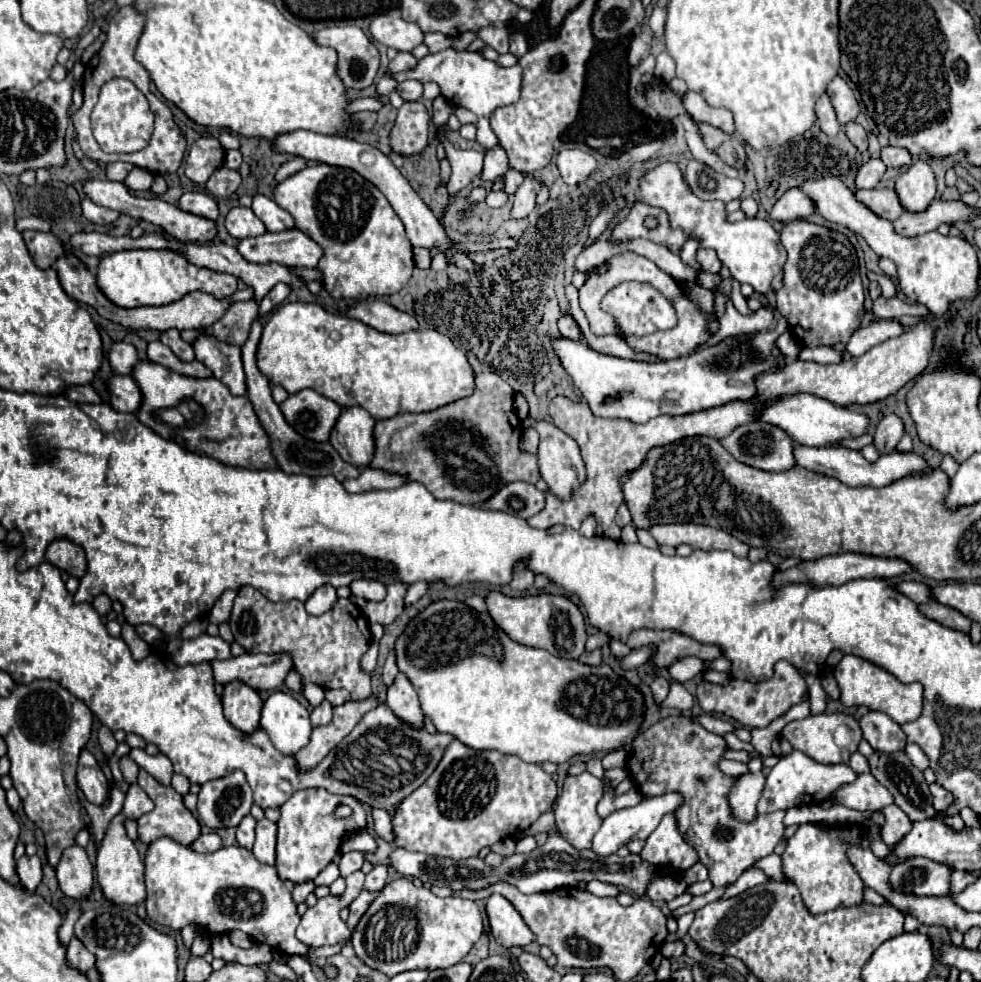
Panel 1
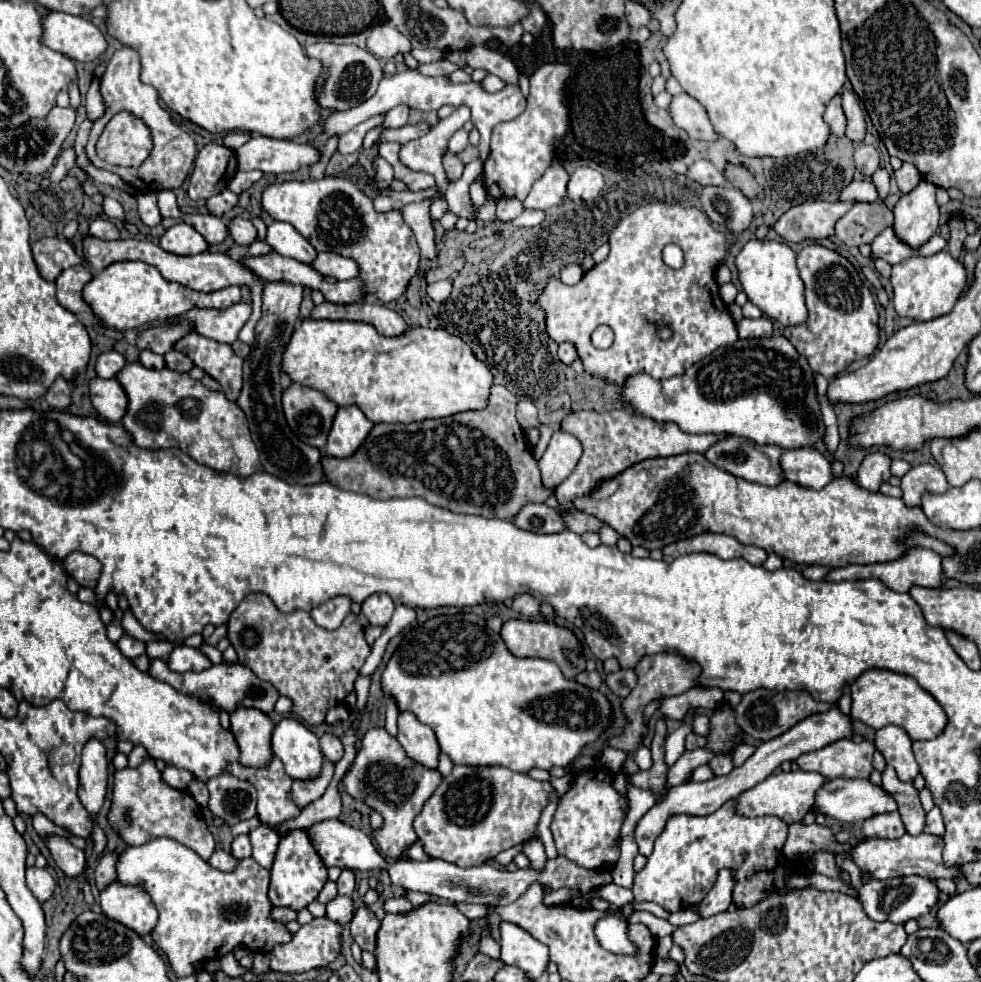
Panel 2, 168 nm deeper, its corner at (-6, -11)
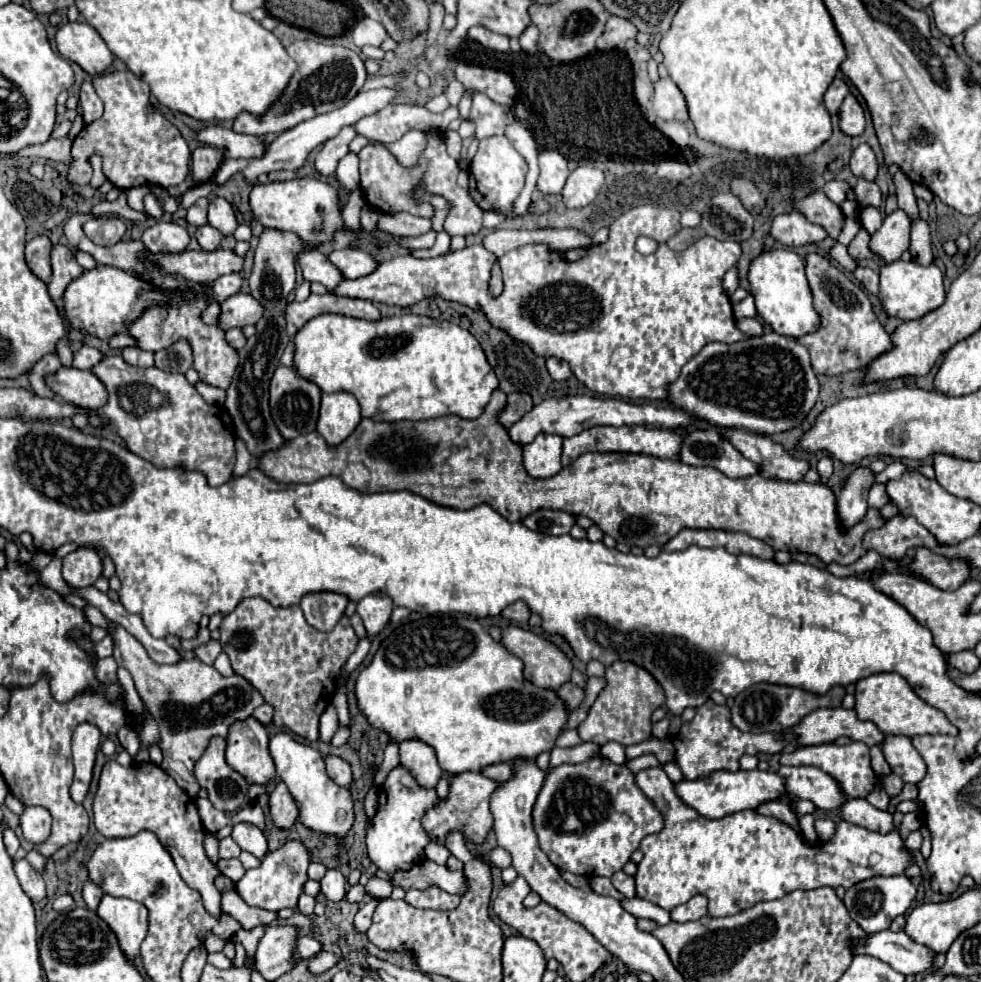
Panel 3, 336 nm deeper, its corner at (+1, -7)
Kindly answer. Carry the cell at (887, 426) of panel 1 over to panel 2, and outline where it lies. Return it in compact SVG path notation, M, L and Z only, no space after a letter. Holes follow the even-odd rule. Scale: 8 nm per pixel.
M869 453L857 471L857 483L867 491L877 493L881 483L887 483L891 477L889 465L891 465L891 459L887 455Z

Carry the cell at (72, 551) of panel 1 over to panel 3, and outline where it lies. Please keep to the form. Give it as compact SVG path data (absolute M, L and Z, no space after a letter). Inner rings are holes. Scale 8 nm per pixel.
M76 549L62 559L62 577L70 587L94 585L102 575L102 559L94 549Z

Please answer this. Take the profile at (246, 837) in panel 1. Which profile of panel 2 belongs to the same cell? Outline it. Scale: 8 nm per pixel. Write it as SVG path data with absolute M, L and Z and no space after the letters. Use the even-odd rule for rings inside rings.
M239 835L239 837L233 839L233 843L231 843L231 855L235 859L239 859L239 861L251 857L251 843L249 843L247 835Z

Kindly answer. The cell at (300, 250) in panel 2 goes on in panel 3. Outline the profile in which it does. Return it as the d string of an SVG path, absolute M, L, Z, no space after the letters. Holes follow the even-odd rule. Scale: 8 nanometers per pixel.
M306 249L298 253L298 263L306 281L320 281L326 285L328 291L332 291L342 279L340 271L328 261L328 257L316 249Z

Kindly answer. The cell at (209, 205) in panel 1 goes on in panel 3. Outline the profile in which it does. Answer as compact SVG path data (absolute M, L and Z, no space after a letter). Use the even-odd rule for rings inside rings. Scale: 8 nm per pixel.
M206 223L204 227L198 227L198 229L196 229L196 239L198 239L198 243L200 243L200 247L202 247L204 251L214 251L214 249L218 249L222 235L220 235L220 231L216 231L212 225Z

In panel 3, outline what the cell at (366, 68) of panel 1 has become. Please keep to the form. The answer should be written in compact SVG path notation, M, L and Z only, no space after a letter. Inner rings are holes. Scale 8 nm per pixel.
M294 41L286 47L286 51L298 63L298 71L292 75L284 95L268 109L268 113L262 119L252 117L250 113L240 113L238 119L234 121L232 131L258 137L286 131L306 119L312 119L314 115L342 107L362 89L364 81L368 79L364 59L360 57L360 53L352 49L338 45L324 45L316 41Z

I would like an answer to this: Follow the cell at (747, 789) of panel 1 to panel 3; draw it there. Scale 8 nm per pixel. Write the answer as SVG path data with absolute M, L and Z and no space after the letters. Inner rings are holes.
M662 765L642 769L634 779L664 817L664 829L656 835L646 835L640 843L644 859L638 863L634 875L636 897L666 911L702 893L708 897L710 915L726 917L758 901L780 899L794 889L818 889L824 885L834 889L844 885L850 889L858 881L876 875L902 875L914 865L914 857L900 837L902 813L894 813L894 829L886 835L840 821L832 841L812 845L792 827L752 809L722 819L704 819L676 795L674 783L668 779ZM872 853L880 855L878 863L870 861Z

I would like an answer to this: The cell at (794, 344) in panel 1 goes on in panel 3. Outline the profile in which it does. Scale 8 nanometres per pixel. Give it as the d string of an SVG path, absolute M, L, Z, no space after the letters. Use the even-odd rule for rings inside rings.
M822 455L817 463L817 471L820 473L820 483L826 483L833 473L833 460L828 455Z

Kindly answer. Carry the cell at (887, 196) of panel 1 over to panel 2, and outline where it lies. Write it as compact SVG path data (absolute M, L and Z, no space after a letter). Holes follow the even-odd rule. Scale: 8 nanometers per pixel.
M857 203L837 219L835 235L847 247L859 247L863 243L871 243L871 239L889 225L893 225L893 211L885 203Z

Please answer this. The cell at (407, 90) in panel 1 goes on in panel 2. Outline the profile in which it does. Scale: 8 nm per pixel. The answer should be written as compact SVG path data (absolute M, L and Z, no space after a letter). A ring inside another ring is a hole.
M399 105L399 107L391 109L391 111L387 111L385 119L381 121L381 127L383 127L383 129L399 129L399 127L407 125L409 111L411 111L411 109L409 109L409 107L403 107L403 105Z

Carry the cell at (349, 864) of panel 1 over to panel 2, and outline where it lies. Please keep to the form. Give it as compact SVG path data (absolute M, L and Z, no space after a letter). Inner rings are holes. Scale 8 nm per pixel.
M343 869L335 883L337 883L337 893L339 895L351 895L355 891L355 875L353 875L353 871Z

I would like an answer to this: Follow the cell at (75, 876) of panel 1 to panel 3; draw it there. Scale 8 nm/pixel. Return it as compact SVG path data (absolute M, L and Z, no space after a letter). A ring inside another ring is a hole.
M26 807L20 815L20 827L24 833L24 839L40 845L50 835L50 813L44 807Z

